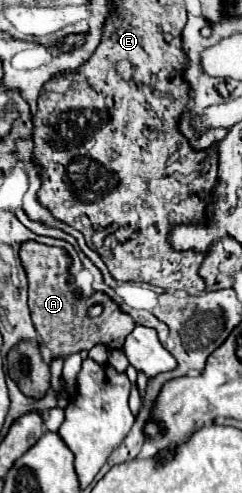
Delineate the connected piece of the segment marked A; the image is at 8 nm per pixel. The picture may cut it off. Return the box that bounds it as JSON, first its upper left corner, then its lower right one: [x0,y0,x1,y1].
[19,242,135,358]

